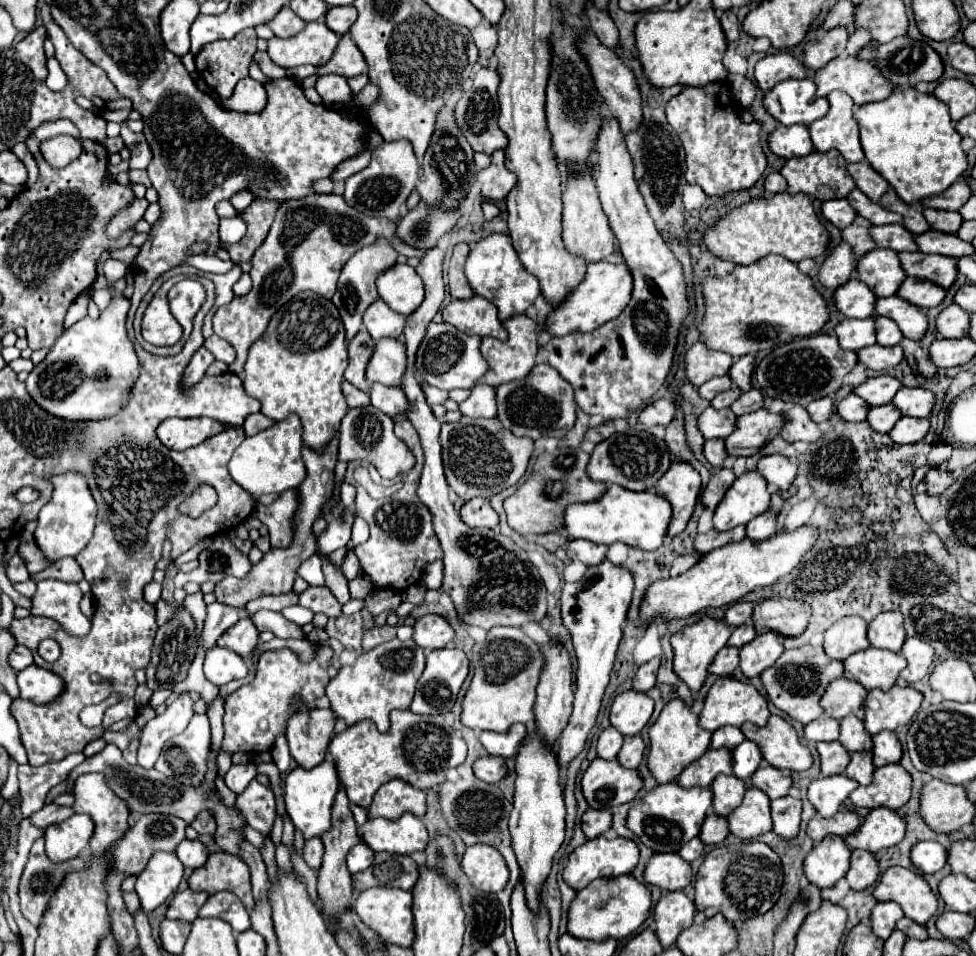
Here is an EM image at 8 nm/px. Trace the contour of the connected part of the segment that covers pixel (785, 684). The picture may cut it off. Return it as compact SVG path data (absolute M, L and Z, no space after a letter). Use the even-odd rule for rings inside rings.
M803 645L797 649L787 649L767 671L763 671L761 679L763 679L763 685L765 685L767 695L773 701L773 705L777 709L785 711L791 719L807 725L809 721L815 721L823 715L823 707L819 701L821 701L827 685L831 681L843 677L843 673L845 673L843 663L837 659L829 659L827 653L823 651L823 647Z

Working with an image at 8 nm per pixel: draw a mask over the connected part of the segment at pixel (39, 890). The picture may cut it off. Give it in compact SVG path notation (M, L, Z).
M37 839L31 847L29 861L25 865L19 897L21 897L21 913L33 925L39 925L41 915L47 909L47 901L53 895L49 889L57 887L65 869L85 869L87 861L83 859L69 859L65 863L49 863L43 851L43 839Z

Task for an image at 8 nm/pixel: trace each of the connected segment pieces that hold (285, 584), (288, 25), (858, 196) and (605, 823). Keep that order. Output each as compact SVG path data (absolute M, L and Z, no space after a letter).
M337 437L333 443L329 443L323 453L315 453L309 447L303 447L303 461L307 467L307 479L297 489L299 507L293 519L293 541L289 547L283 549L271 549L263 555L263 559L251 569L251 573L243 579L225 577L215 585L215 597L221 603L227 603L231 607L243 609L247 601L263 595L263 593L287 593L293 587L297 567L315 553L315 535L313 535L313 523L319 519L323 507L329 503L333 485L335 485L335 463L337 463Z
M283 7L267 25L277 37L291 37L305 27L305 21L299 19L289 7Z
M853 189L853 191L849 193L847 199L851 201L853 209L855 209L861 217L869 219L873 225L881 225L879 221L895 221L895 223L903 223L903 217L901 217L899 213L887 211L887 209L881 207L879 203L873 203L873 201L871 201L863 191L859 191L859 189Z
M589 809L583 815L583 833L587 835L587 839L599 837L603 835L613 823L613 815L609 809Z

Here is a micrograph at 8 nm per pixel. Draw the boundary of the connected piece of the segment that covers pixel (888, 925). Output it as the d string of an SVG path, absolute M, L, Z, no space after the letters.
M877 903L871 913L871 927L877 937L887 939L895 931L895 923L903 917L903 909L897 903Z

